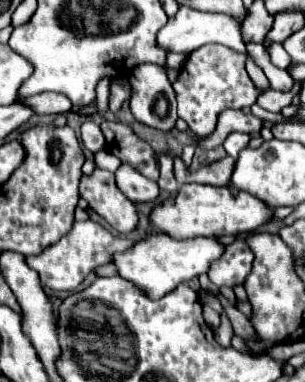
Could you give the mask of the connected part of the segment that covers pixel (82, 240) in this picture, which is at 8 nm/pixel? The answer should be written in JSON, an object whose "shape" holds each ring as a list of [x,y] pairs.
{"shape":[[[79,221],[79,223],[73,223],[69,235],[63,235],[57,243],[49,245],[41,255],[25,257],[25,261],[33,271],[39,273],[39,279],[45,287],[55,291],[73,291],[95,267],[109,263],[115,251],[125,251],[133,243],[135,243],[133,239],[117,237],[95,221]]]}

